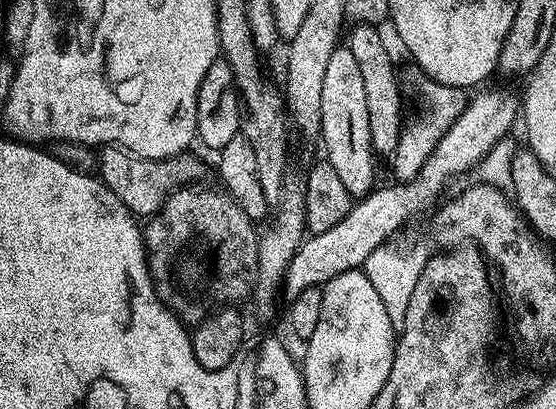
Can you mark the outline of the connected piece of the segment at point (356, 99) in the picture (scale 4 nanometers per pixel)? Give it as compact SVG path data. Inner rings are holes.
M338 46L323 74L323 110L320 143L325 143L324 159L335 166L335 174L355 198L369 195L375 187L377 164L371 142L371 122L367 122L367 93L363 77L348 46ZM374 160L374 161L373 161Z

